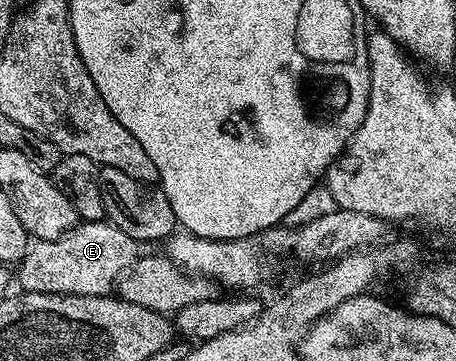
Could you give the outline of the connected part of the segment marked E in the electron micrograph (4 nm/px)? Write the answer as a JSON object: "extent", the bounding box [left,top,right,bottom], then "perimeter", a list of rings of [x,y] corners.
{"extent":[16,221,140,297],"perimeter":[[[109,221],[79,223],[56,241],[35,240],[17,266],[16,281],[27,293],[55,293],[61,297],[104,297],[140,256],[139,242]]]}

